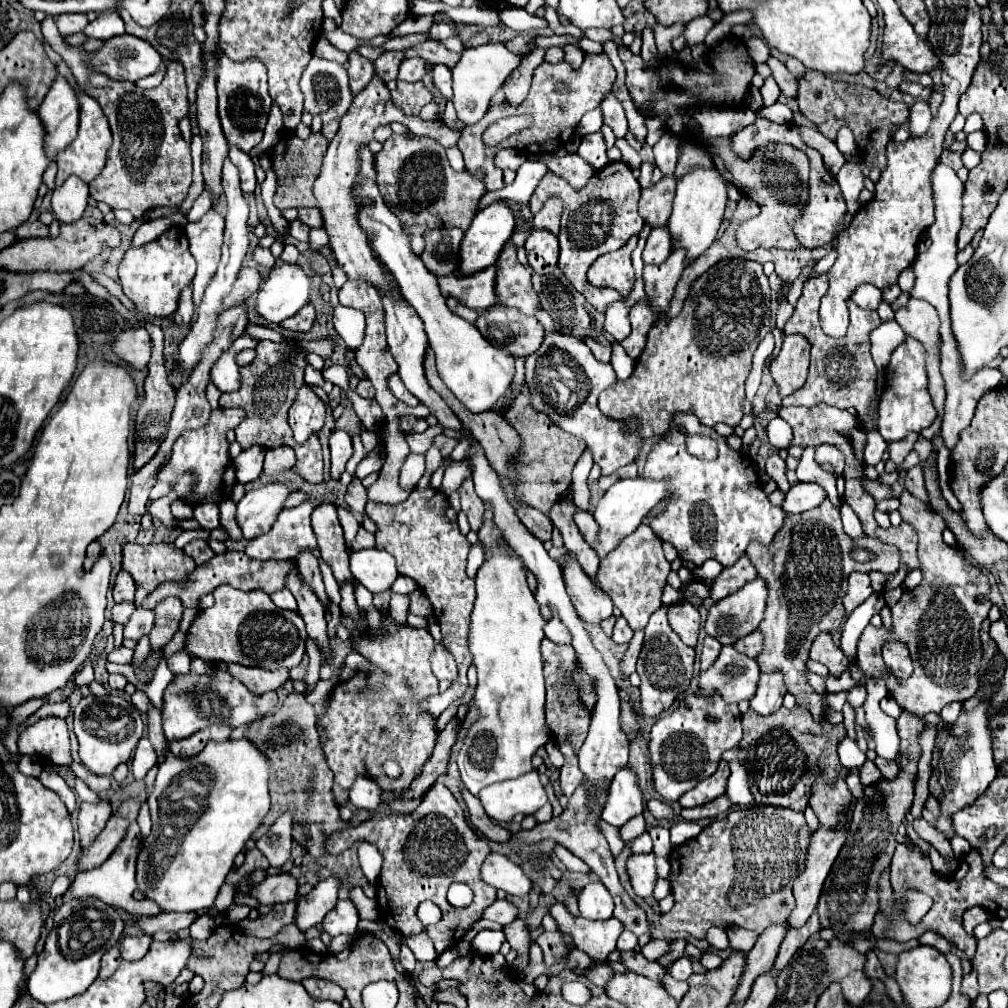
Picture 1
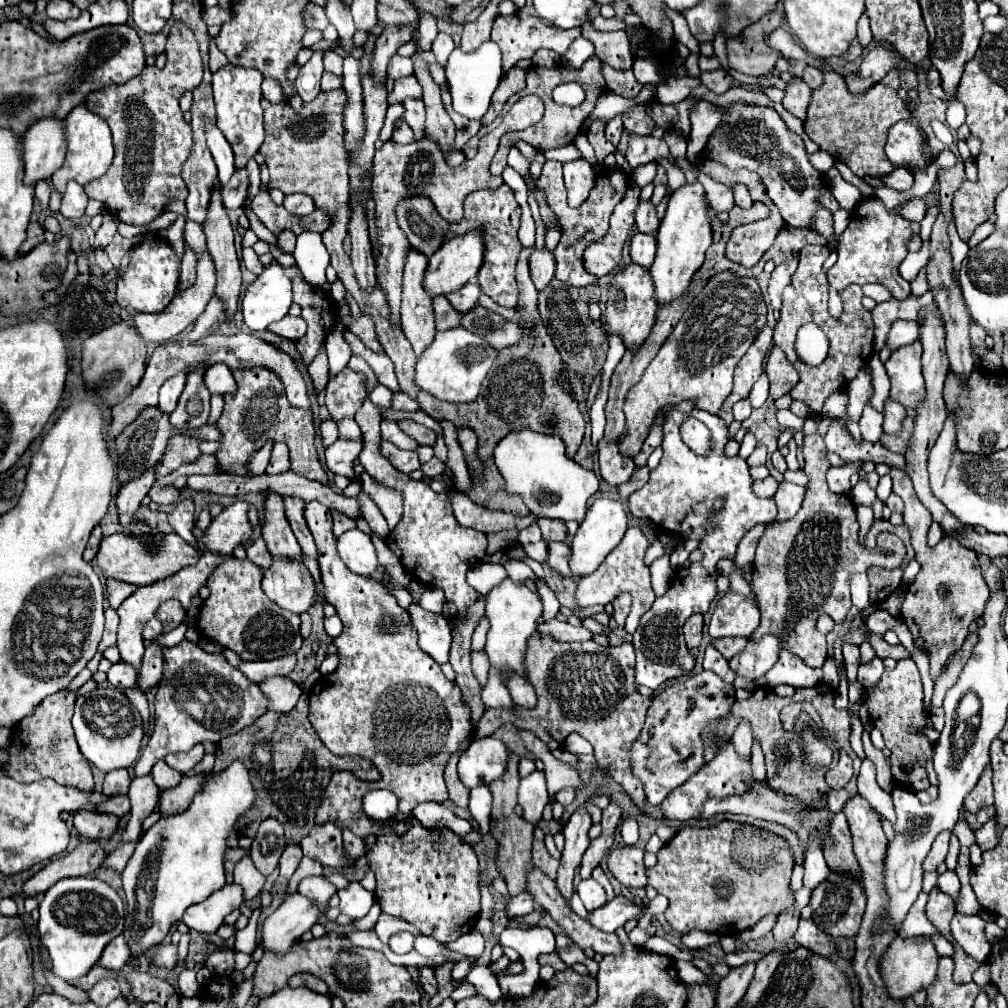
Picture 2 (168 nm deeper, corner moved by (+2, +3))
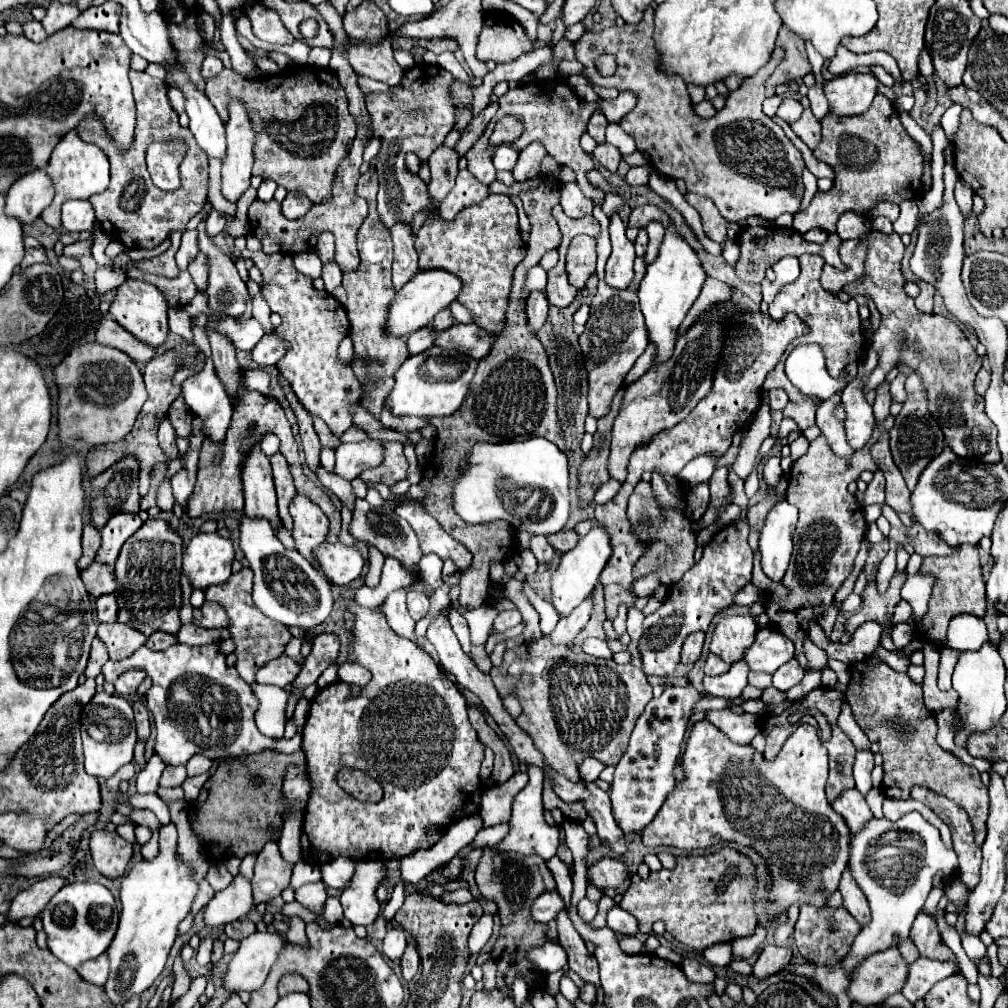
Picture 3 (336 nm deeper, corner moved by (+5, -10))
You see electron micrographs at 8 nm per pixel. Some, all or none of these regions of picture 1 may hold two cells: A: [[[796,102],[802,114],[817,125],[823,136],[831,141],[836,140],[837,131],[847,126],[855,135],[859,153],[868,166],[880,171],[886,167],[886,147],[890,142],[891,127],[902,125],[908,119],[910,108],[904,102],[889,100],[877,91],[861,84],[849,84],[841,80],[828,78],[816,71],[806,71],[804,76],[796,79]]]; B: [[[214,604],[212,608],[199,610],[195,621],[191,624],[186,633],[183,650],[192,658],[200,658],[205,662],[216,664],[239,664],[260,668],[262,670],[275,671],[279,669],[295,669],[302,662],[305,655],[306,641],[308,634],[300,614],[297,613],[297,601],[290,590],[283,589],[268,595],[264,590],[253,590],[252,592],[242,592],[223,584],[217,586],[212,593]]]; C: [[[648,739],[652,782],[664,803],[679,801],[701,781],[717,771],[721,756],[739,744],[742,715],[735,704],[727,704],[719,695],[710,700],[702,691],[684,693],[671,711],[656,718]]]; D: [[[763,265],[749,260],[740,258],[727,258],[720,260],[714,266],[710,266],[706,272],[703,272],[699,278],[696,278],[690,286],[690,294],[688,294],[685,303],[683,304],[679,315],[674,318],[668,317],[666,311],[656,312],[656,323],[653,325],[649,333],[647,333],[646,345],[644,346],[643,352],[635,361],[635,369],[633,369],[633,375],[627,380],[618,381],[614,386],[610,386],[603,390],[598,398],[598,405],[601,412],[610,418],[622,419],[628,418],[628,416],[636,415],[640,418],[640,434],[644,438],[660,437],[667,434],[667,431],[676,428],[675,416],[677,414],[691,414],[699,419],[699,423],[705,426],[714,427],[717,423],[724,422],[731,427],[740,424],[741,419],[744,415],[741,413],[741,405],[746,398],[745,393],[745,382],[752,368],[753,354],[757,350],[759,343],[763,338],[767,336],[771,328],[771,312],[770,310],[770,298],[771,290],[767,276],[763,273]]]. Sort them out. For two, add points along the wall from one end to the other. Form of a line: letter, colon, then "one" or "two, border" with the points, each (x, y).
A: one
B: two, border (270, 595), (270, 599), (279, 608), (295, 611)
C: one
D: one

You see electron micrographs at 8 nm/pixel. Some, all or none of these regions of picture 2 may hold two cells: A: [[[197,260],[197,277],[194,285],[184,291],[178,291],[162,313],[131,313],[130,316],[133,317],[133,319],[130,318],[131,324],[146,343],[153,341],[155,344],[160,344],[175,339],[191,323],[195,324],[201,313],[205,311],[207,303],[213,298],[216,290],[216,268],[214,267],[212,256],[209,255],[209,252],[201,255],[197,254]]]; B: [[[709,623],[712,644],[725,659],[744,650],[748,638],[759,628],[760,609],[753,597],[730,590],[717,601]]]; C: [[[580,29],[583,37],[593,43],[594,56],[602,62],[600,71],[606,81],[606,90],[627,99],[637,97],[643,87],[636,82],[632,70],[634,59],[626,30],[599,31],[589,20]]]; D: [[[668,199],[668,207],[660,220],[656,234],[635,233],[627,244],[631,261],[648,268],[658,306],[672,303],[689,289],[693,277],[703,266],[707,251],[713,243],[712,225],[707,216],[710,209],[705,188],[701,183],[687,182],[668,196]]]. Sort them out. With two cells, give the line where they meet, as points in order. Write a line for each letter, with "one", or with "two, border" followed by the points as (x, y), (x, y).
A: one
B: two, border (747, 638), (726, 636), (712, 640)
C: two, border (602, 63), (604, 62), (618, 69), (631, 70)
D: two, border (656, 234), (654, 258), (647, 267)

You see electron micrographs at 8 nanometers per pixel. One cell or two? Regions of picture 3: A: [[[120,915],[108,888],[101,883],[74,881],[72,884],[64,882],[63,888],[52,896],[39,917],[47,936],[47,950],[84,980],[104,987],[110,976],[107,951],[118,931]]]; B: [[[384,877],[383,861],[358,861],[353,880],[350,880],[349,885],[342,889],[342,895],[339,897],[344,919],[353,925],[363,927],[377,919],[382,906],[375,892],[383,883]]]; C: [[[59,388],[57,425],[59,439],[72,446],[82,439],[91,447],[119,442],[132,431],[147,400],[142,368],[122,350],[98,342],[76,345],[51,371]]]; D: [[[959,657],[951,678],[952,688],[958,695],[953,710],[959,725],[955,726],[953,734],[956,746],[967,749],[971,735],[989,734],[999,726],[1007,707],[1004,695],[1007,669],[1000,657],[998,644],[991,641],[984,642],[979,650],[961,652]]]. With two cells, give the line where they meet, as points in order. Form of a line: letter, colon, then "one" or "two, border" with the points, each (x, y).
A: two, border (106, 953), (103, 952), (96, 958), (90, 959), (77, 970)
B: one
C: one
D: one

